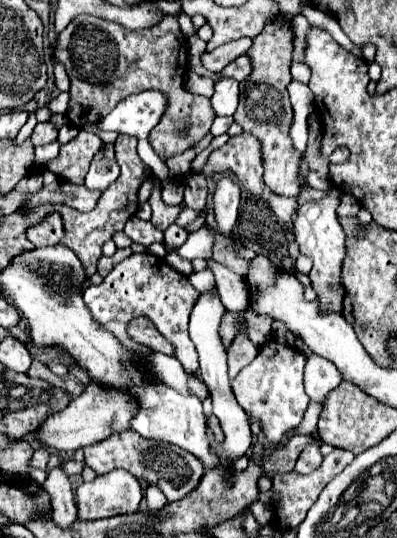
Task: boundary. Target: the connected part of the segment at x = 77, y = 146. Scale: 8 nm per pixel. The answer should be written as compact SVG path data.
M80 131L72 141L60 147L60 155L52 159L46 167L58 173L60 179L82 185L84 177L88 173L90 161L102 147L102 139L96 133Z

